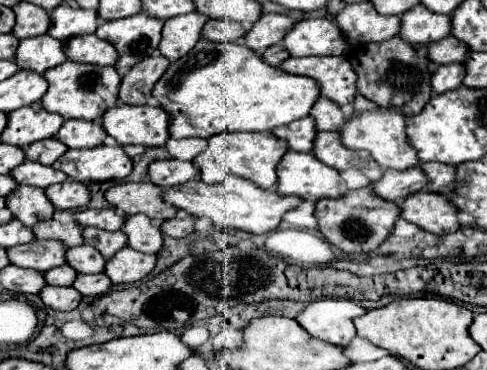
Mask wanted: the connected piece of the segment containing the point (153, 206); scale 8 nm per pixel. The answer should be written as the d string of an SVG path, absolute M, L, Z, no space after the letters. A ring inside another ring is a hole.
M144 181L144 183L116 183L106 191L104 197L110 201L110 205L122 209L126 215L144 213L154 221L162 223L166 219L176 217L178 213L178 209L174 205L168 205L162 199L162 195L164 195L162 187Z

